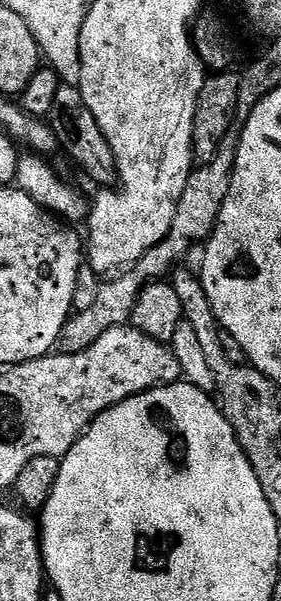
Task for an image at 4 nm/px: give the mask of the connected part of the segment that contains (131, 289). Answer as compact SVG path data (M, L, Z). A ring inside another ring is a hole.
M230 133L222 141L218 153L209 163L197 166L188 176L182 189L182 197L176 204L172 230L167 237L155 247L150 247L137 263L119 272L111 281L104 281L96 291L96 296L89 301L88 307L75 312L60 334L59 350L66 355L82 353L102 337L102 333L110 333L110 329L131 324L134 305L138 305L138 297L146 284L153 281L164 281L177 270L176 263L185 258L193 243L204 243L212 238L218 217L222 213L222 205L226 205L226 197L230 193L232 174L236 168L236 147L240 144L240 136Z

